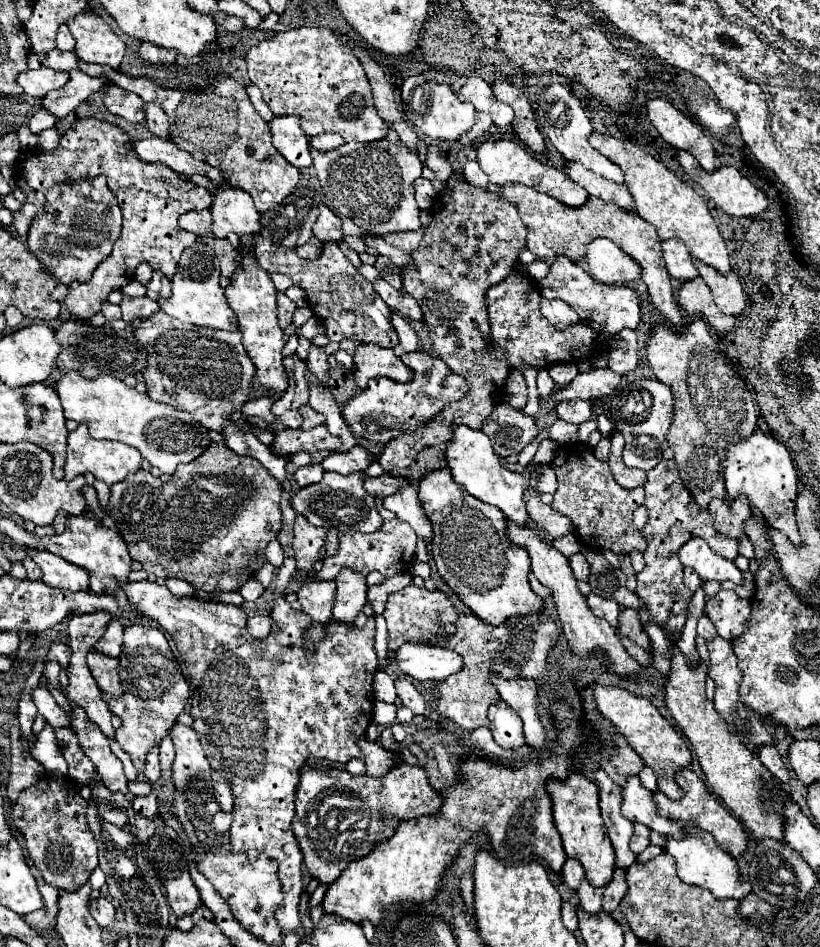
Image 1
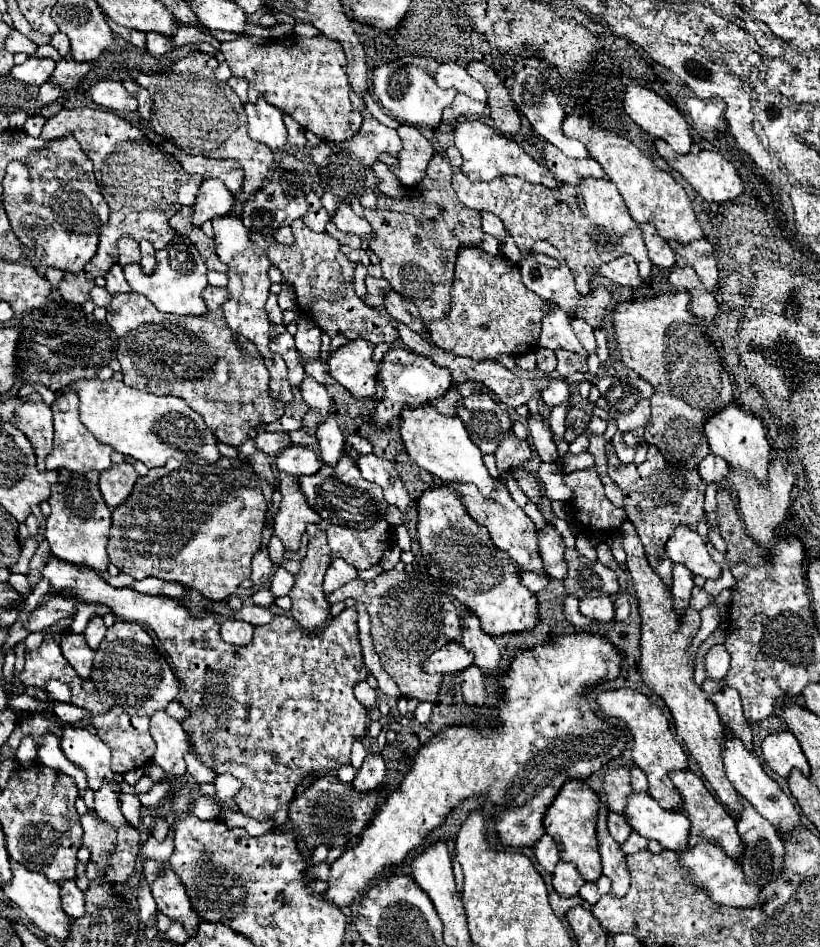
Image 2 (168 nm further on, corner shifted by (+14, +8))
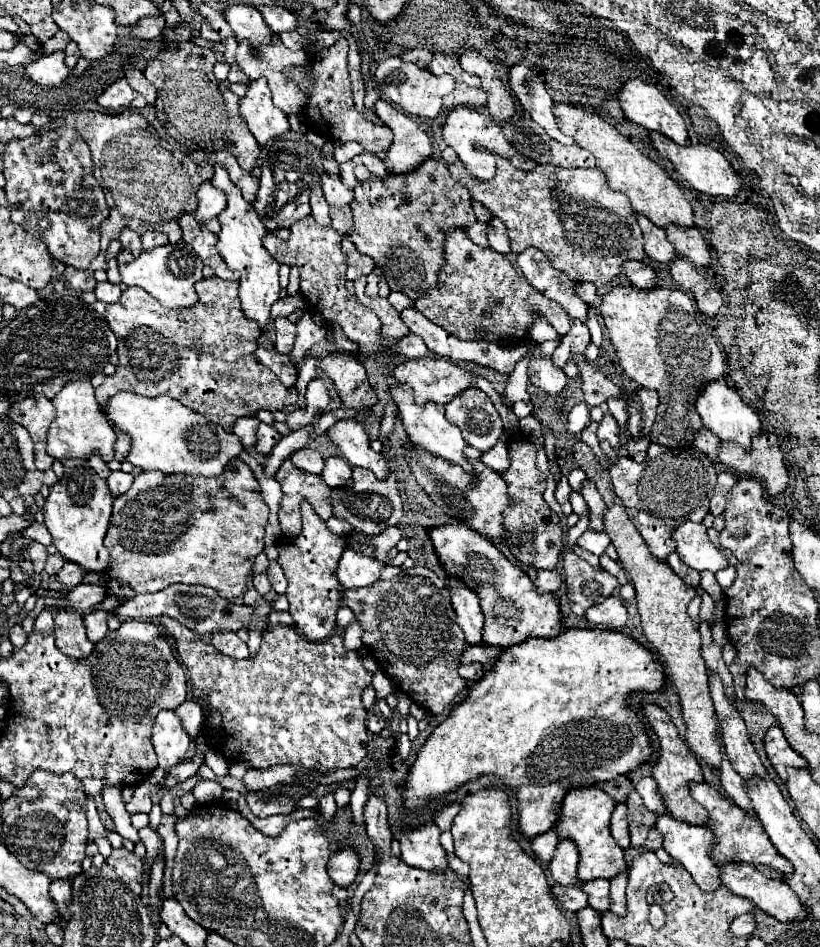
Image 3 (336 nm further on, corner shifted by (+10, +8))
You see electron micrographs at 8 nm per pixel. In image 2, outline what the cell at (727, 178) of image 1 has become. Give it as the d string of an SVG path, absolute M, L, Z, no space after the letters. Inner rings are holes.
M655 139L655 149L657 149L657 153L659 153L675 171L679 171L679 173L689 181L689 185L691 185L703 199L721 203L721 201L733 201L733 199L737 199L737 197L743 193L743 181L739 179L735 167L733 167L729 161L725 161L719 153L701 151L699 155L693 155L693 153L679 155L679 153L675 153L663 139Z

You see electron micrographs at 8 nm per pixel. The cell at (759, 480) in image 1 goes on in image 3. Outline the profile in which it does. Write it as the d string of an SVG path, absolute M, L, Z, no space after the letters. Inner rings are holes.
M721 381L709 383L709 385L703 389L701 397L697 399L695 407L697 407L697 413L699 413L701 419L703 419L703 425L705 425L709 431L713 431L713 435L717 435L719 441L735 441L735 443L739 443L745 451L751 449L751 437L757 437L757 435L761 435L761 431L763 431L759 415L757 415L749 405L745 405L743 399L737 395L737 391L731 389L731 387L727 387L727 383L721 383Z

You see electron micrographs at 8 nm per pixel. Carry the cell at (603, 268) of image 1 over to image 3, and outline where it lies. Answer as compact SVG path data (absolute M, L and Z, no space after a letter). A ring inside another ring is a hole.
M625 261L625 275L637 289L653 289L657 285L657 273L643 261Z

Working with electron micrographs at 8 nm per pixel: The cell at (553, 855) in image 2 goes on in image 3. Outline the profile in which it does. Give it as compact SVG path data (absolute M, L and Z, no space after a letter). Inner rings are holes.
M547 831L547 833L543 833L543 835L537 835L537 837L531 841L531 849L533 849L535 857L537 857L541 863L547 865L547 863L553 859L553 853L555 853L555 849L557 849L557 843L559 843L557 835L555 835L553 831Z

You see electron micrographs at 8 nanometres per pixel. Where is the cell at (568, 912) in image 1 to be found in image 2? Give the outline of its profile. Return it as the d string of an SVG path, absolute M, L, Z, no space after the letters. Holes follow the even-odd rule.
M553 891L553 893L549 893L549 903L551 903L555 915L565 915L571 907L581 905L583 901L581 901L579 895L575 895L575 897L563 897L563 895L559 895L559 893Z

